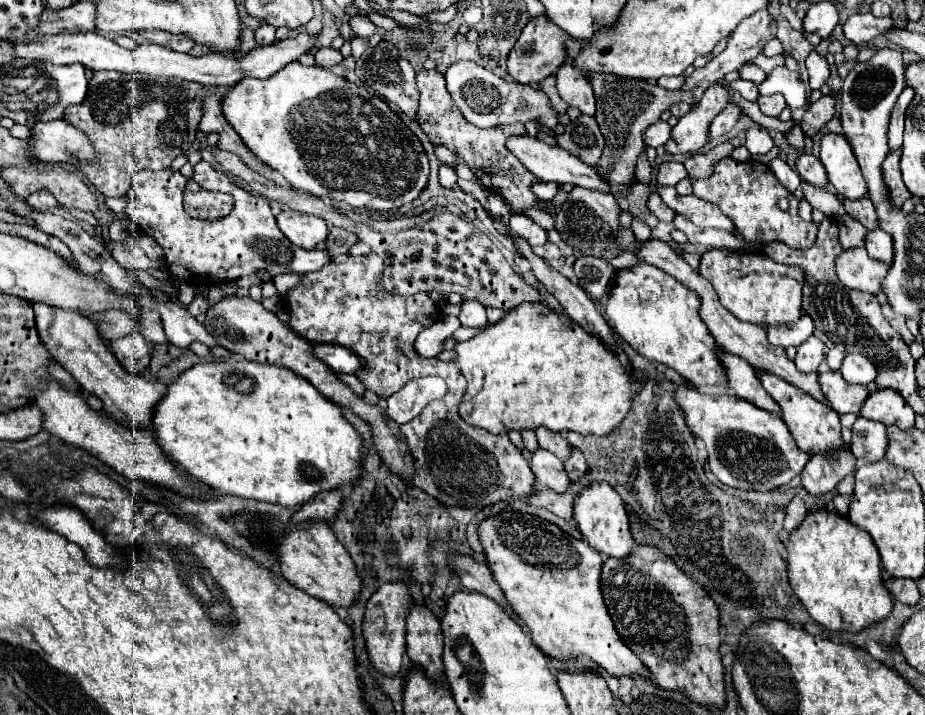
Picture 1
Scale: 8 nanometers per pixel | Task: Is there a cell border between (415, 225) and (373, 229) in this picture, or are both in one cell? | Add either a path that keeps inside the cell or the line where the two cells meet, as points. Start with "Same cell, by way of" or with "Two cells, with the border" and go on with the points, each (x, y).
Same cell, by way of (394, 225)

